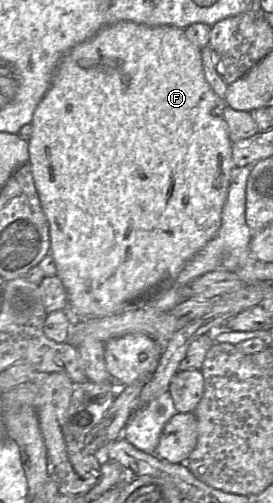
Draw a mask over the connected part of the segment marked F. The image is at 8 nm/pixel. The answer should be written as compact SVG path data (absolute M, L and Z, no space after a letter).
M118 22L103 27L94 36L77 44L62 57L53 75L49 90L40 101L33 114L31 121L33 132L28 140L28 163L32 170L41 207L49 225L50 255L54 258L56 264L56 276L61 280L67 292L69 307L74 309L75 313L81 317L80 319L100 319L114 315L128 308L135 308L137 305L147 300L152 300L154 302L175 284L175 279L185 264L216 236L221 227L222 210L226 203L231 183L231 171L234 167L237 167L233 161L233 143L229 138L227 123L223 118L223 108L224 100L214 93L205 78L202 66L201 49L188 40L184 29L181 28L173 26L149 27L134 22Z

